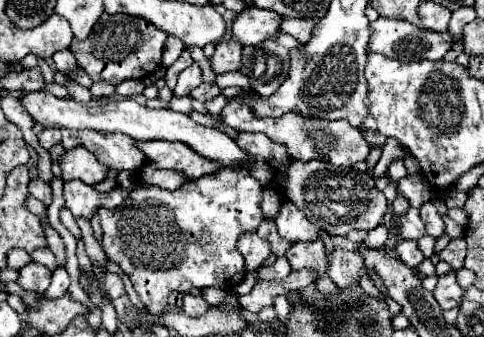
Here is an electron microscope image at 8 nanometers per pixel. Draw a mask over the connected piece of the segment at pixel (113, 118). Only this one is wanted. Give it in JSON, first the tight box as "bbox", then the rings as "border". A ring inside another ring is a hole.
{"bbox":[21,92,253,170],"border":[[[29,92],[25,94],[25,98],[21,98],[23,106],[27,108],[27,112],[33,116],[35,122],[47,126],[47,128],[93,128],[93,130],[101,130],[101,132],[123,132],[129,134],[135,140],[173,140],[173,142],[183,142],[189,148],[193,148],[199,156],[219,162],[225,168],[231,170],[241,170],[241,168],[249,168],[253,164],[253,156],[245,154],[233,138],[229,138],[225,132],[217,130],[217,128],[207,128],[201,126],[197,122],[193,122],[187,114],[181,112],[173,112],[173,110],[163,110],[163,108],[147,108],[137,104],[131,98],[125,100],[111,100],[107,104],[101,106],[83,106],[71,98],[63,100],[63,98],[55,98],[47,92]]]}

